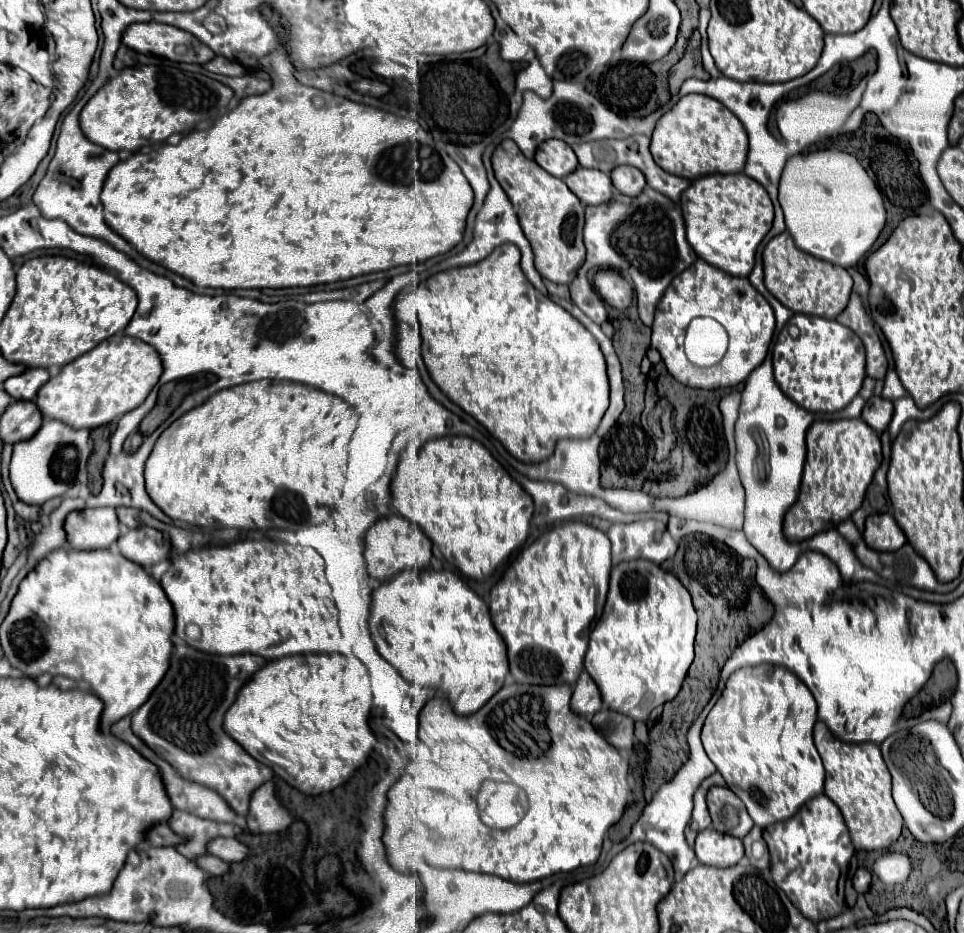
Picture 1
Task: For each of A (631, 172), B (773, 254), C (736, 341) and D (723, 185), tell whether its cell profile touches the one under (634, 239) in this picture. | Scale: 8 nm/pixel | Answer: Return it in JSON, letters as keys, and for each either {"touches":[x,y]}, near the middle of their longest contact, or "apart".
{"A":{"touches":[630,195]},"B":"apart","C":{"touches":[666,288]},"D":{"touches":[685,231]}}

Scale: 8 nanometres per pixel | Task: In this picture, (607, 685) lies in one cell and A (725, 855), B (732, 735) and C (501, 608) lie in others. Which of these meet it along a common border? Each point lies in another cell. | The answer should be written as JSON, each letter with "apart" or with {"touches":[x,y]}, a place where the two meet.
{"A":"apart","B":"apart","C":{"touches":[599,619]}}

